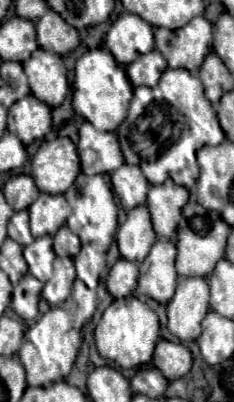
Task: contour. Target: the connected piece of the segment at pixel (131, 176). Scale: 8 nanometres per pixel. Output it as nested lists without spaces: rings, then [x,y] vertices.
[[[124,163],[110,177],[112,177],[112,189],[114,189],[116,197],[120,199],[120,205],[126,211],[146,203],[150,183],[138,165],[126,165]]]

